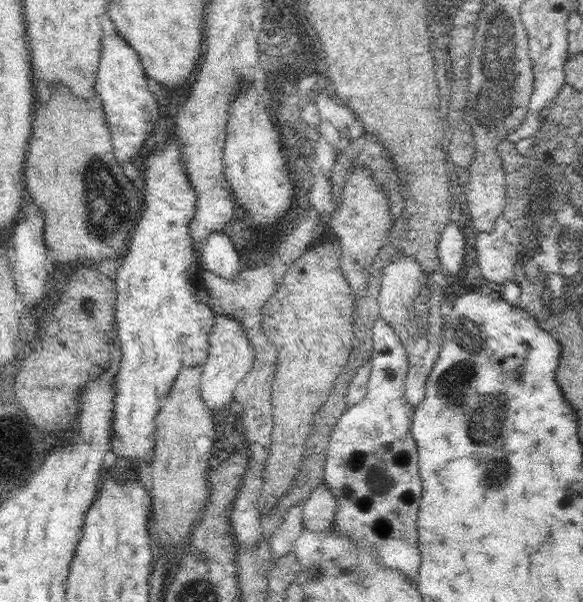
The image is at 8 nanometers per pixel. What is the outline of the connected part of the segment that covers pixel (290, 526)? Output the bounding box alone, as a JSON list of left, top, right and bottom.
[270,504,303,559]

